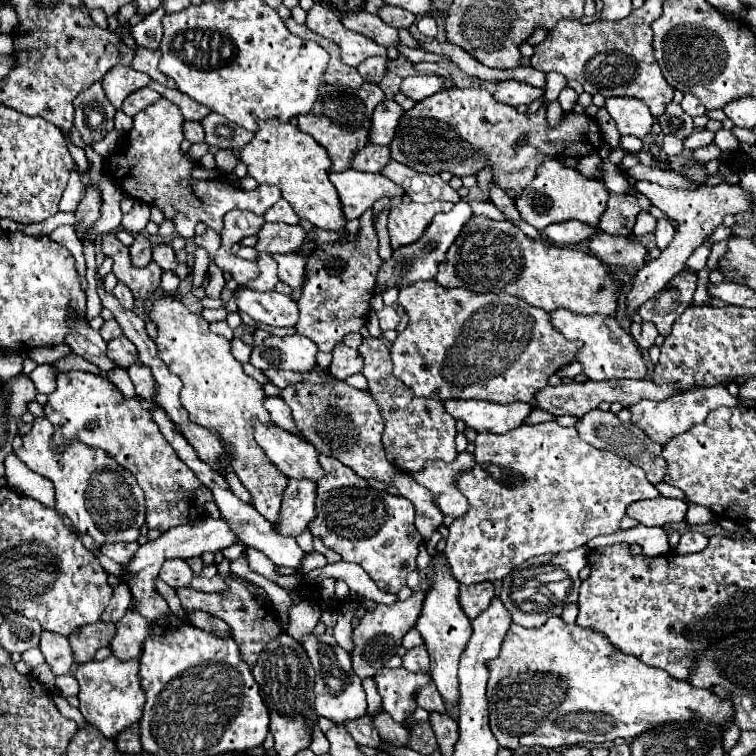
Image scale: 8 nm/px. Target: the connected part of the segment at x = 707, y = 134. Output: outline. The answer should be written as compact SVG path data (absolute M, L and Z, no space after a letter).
M696 130L692 136L688 136L688 138L684 140L684 146L686 146L688 150L696 150L696 148L708 146L708 144L712 144L712 142L714 142L714 132L710 132L710 130Z

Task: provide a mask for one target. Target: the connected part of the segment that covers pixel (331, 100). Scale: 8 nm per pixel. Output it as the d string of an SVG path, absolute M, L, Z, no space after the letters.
M364 82L362 88L344 88L334 84L322 84L320 96L312 108L310 114L298 116L298 128L306 134L310 134L320 146L328 150L328 156L332 158L330 172L338 172L340 166L348 166L348 162L354 160L354 154L364 148L370 140L370 118L374 114L374 108L384 100L384 92L380 86Z

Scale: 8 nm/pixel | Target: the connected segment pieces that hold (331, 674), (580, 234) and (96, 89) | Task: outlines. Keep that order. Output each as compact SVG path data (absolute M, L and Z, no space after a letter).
M308 634L302 642L314 670L316 670L316 680L314 680L314 708L320 716L332 718L336 724L342 724L346 720L354 720L366 714L366 694L362 690L362 680L354 674L352 664L350 664L350 656L336 652L342 650L332 634L324 634L324 636L312 636Z
M574 220L562 222L562 224L552 224L544 230L544 234L560 248L570 248L570 246L590 238L594 232L596 232L594 228L590 228L582 222L574 222Z
M96 82L90 88L82 90L78 98L74 98L74 126L78 128L86 146L106 138L108 132L114 130L114 106L106 100L102 84Z

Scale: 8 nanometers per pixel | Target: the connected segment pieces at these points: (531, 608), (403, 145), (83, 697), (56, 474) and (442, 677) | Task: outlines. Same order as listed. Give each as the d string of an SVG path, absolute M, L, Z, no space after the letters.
M582 546L578 550L566 552L566 554L544 554L538 558L526 560L522 566L514 568L504 580L502 580L502 592L500 600L510 610L512 620L524 628L540 628L548 616L562 614L562 608L568 604L568 596L576 586L576 600L578 600L578 586L580 578L578 572L586 566L588 548Z
M450 88L440 90L432 98L418 102L400 118L398 132L390 144L392 160L418 170L420 174L440 174L444 170L454 176L476 176L484 168L492 168L492 180L512 198L522 194L524 186L534 180L536 168L544 158L558 154L584 156L596 152L604 144L596 118L576 112L564 112L558 126L550 126L546 106L534 114L520 114L514 106L500 104L484 88Z
M108 656L104 660L90 660L76 670L76 680L80 684L80 712L86 722L96 726L106 738L116 738L126 726L132 726L140 720L142 708L146 704L146 692L138 682L138 660L118 660Z
M36 418L32 432L22 436L22 448L16 456L36 474L52 480L56 488L56 512L68 516L72 526L94 538L94 548L100 550L106 544L134 542L140 536L144 524L144 492L136 480L110 460L102 450L88 448L80 442L66 444L60 452L50 450L52 424L46 418Z
M436 554L434 562L436 562L436 576L432 578L432 584L426 594L424 608L416 622L416 628L422 634L428 654L430 654L432 682L436 684L444 702L452 704L452 702L458 702L458 660L460 660L462 650L466 648L466 642L472 636L472 626L458 604L458 586L460 586L458 580L446 568L444 558L438 558L438 554Z

